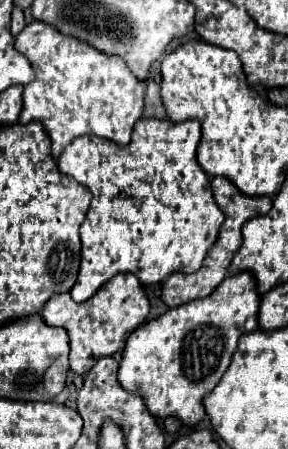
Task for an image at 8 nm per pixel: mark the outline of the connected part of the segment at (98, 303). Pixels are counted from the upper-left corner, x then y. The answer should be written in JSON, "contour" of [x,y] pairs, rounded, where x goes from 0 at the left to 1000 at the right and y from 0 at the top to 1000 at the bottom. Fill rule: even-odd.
{"contour":[[[455,608],[399,612],[330,661],[295,675],[260,675],[240,653],[205,653],[163,670],[142,693],[142,706],[177,728],[219,728],[240,742],[240,822],[267,835],[295,835],[337,808],[337,800],[365,791],[399,791],[434,773],[441,751],[497,724],[517,702],[517,666],[483,630],[483,621]]]}

